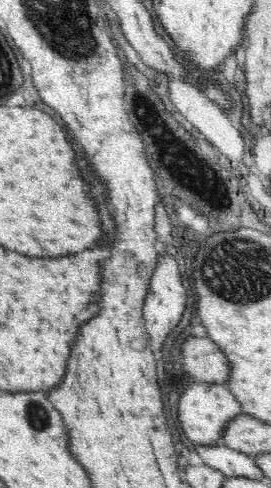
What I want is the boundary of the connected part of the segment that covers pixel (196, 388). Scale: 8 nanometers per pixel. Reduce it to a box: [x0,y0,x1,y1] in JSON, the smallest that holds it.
[177,382,243,445]

